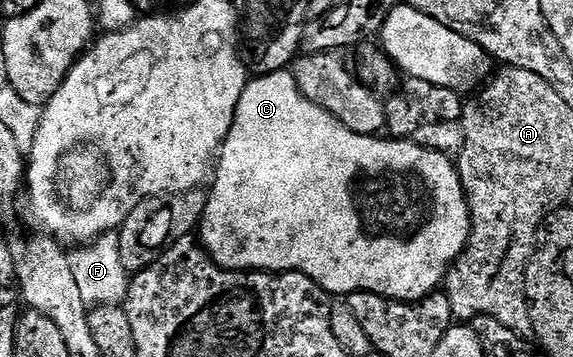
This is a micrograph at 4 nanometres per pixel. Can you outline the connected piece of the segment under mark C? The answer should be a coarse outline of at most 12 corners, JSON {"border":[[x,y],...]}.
{"border":[[248,82],[201,242],[417,303],[467,248],[454,158]]}

